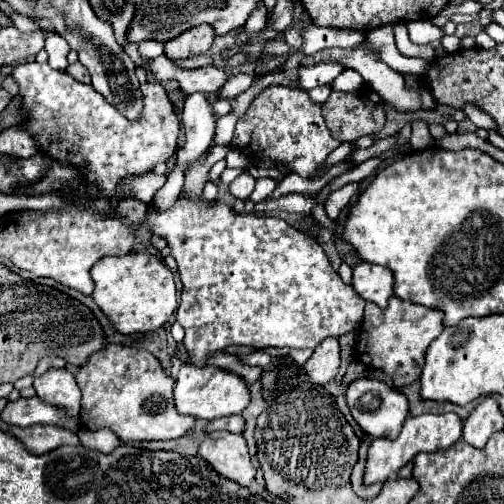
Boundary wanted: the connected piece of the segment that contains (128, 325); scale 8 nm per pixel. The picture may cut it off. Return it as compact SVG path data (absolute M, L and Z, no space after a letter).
M130 252L118 258L102 258L92 266L92 280L96 284L94 302L120 334L154 332L178 310L174 274L154 254Z

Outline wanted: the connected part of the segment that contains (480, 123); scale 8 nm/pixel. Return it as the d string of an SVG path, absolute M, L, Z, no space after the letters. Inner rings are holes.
M466 106L466 108L464 108L464 112L466 112L466 114L468 114L468 118L474 122L474 126L476 126L476 128L484 128L484 130L498 132L496 122L494 122L490 116L486 116L486 112L484 112L484 110L478 110L478 106Z

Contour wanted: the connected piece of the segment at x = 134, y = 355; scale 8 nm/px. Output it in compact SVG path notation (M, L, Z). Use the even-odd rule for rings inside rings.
M108 344L90 354L76 374L76 382L82 390L82 424L88 430L110 428L124 444L180 438L194 426L192 416L182 416L174 408L174 378L166 376L158 358L144 348Z

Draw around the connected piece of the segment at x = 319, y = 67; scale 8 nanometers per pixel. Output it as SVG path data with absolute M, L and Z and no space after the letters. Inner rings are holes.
M324 62L324 64L316 64L316 66L298 66L298 76L300 76L300 84L310 90L322 84L330 84L338 74L344 72L344 66L336 64L336 62Z

